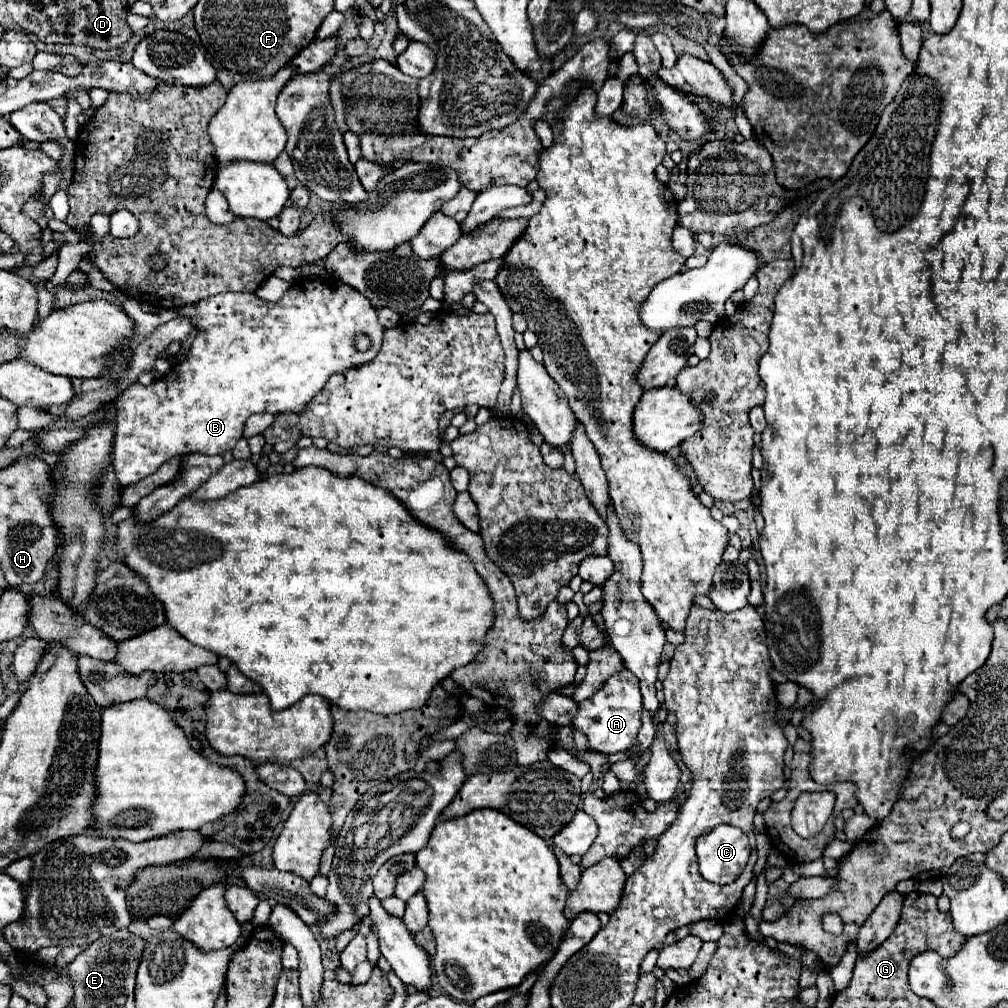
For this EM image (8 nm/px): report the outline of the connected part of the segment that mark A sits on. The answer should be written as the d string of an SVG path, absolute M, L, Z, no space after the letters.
M627 668L619 674L613 674L605 686L595 692L591 698L579 702L579 712L573 718L573 728L579 728L587 734L589 746L603 754L613 754L619 750L627 750L637 742L637 732L641 728L639 712L643 710L639 680Z

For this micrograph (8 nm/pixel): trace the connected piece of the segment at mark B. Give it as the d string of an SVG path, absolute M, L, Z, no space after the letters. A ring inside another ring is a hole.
M299 278L279 302L263 300L255 292L225 292L191 306L183 306L177 312L189 314L195 322L193 326L199 328L187 358L173 366L163 378L151 382L149 386L135 382L117 398L113 472L119 490L151 476L155 470L159 470L159 466L181 454L211 456L233 450L243 434L245 420L251 414L303 410L313 394L327 384L331 374L371 362L383 340L383 326L377 322L377 312L371 302L355 288L335 280L325 284L325 280L313 278L311 284L309 278ZM355 334L373 336L373 344L367 352L357 352L353 348Z

